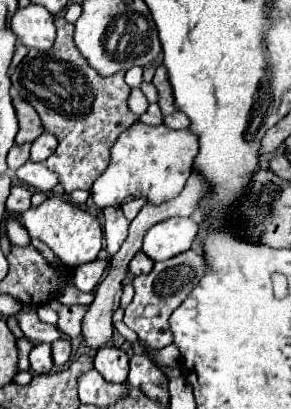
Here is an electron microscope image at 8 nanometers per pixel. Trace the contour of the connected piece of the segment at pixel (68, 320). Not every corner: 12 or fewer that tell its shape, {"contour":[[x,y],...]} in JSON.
{"contour":[[57,298],[45,304],[59,308],[57,328],[67,338],[81,334],[87,306],[65,306]]}

